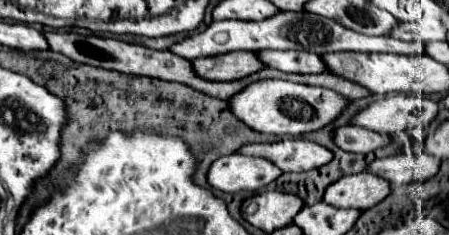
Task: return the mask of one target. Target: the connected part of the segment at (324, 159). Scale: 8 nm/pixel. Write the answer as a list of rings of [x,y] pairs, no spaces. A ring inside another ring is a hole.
[[[284,139],[278,143],[260,143],[244,145],[238,153],[242,155],[260,155],[276,163],[284,173],[288,171],[310,171],[332,161],[332,151],[308,141],[308,139]]]

